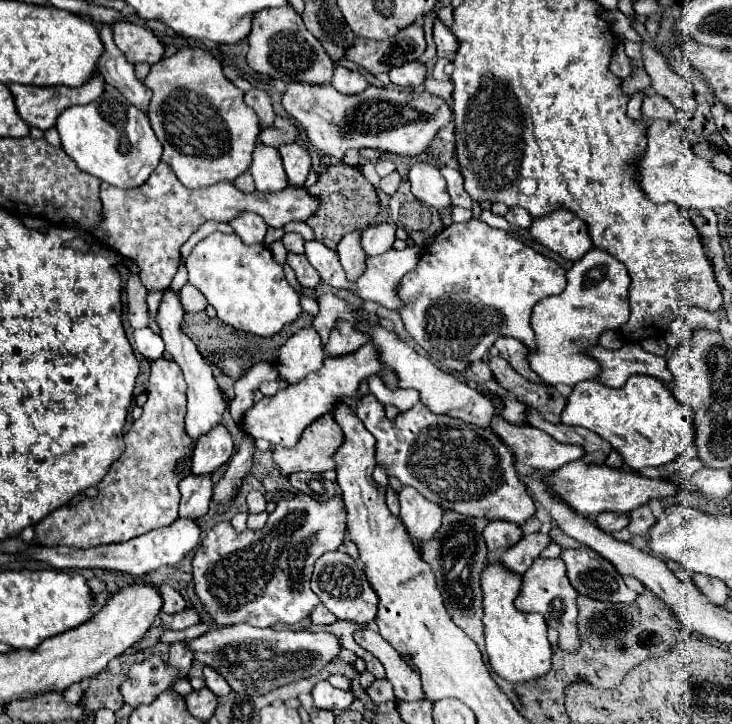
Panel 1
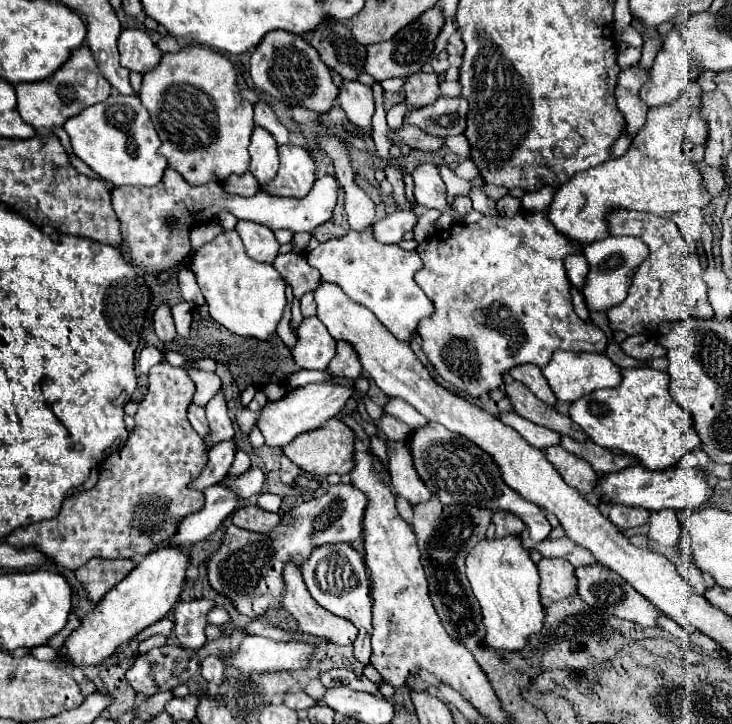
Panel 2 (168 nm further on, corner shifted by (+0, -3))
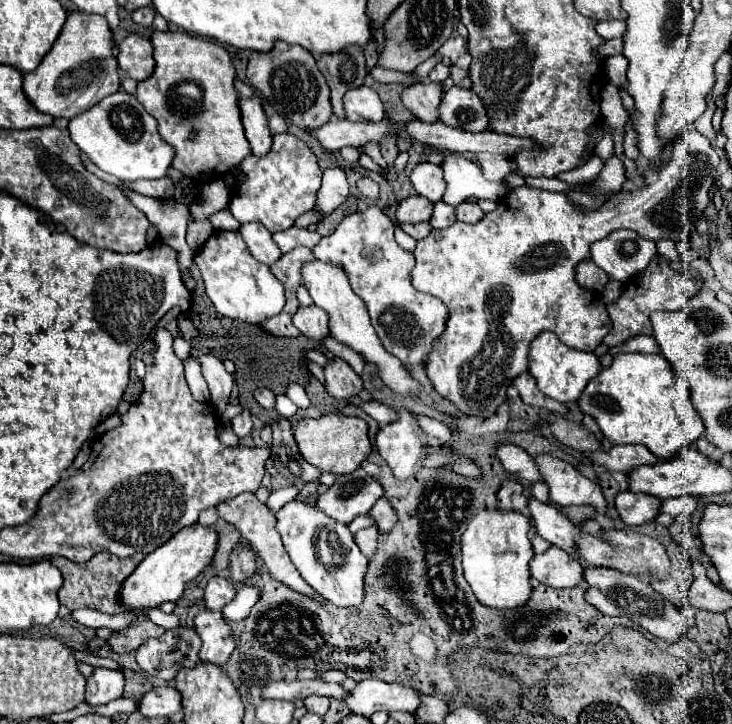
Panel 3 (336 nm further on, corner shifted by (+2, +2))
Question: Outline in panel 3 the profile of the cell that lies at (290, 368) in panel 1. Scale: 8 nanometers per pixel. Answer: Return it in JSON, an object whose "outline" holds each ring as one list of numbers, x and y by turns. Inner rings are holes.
{"outline":[[300,306,294,314,294,326,308,338,320,342,328,332,328,314,318,306]]}

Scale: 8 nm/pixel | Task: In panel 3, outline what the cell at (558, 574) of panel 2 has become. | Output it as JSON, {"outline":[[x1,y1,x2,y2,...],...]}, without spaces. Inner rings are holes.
{"outline":[[550,546,544,554,536,554,530,560,530,574,532,578,536,578,546,586,568,588,568,586,578,586,578,582,584,576,584,568,568,552]]}

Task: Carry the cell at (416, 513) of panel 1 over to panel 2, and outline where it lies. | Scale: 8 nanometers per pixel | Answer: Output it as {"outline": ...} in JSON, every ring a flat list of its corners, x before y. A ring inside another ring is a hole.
{"outline":[[392,441,388,443,388,453,390,453,390,479,392,487,398,497,406,499,412,507,416,503,424,503,432,497,432,493,424,487,420,477,416,475,412,467,412,457,408,451,406,441]]}

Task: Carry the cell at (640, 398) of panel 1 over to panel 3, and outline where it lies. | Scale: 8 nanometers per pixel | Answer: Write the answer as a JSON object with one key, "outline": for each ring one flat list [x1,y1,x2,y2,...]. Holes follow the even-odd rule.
{"outline":[[640,352,616,354,612,366,604,368,598,376,594,376,588,382,578,404,584,414,596,418,602,434,608,440,612,440,614,444,644,444,660,460,676,456,684,446,694,444,704,434,704,424,692,404,688,380,677,377,670,362,662,354,640,354]]}

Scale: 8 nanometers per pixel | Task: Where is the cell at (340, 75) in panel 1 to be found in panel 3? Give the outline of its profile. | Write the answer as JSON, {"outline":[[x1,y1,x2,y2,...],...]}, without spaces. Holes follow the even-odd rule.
{"outline":[[368,86,348,90,344,96,344,108,348,120,352,122,380,122,384,118,384,104,376,90]]}

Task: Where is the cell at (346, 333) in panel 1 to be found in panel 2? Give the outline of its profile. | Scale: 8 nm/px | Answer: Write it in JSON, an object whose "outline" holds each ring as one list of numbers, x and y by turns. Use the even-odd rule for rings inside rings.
{"outline":[[336,343,336,355,330,361,328,369,332,371,332,375,338,377,350,377,356,379,362,373,360,361,356,359,356,351,352,351,352,347,348,347,348,343]]}

